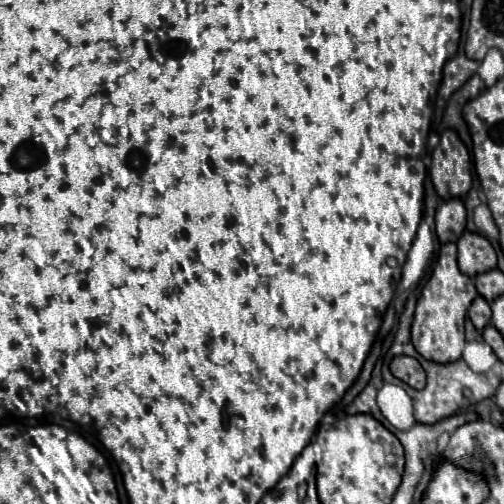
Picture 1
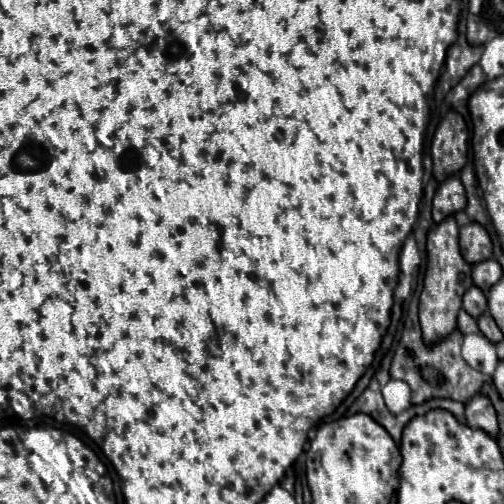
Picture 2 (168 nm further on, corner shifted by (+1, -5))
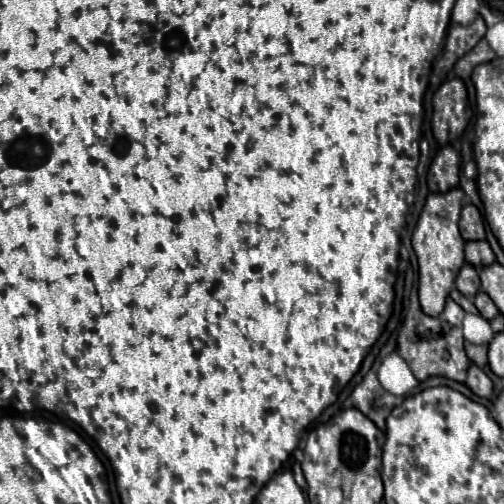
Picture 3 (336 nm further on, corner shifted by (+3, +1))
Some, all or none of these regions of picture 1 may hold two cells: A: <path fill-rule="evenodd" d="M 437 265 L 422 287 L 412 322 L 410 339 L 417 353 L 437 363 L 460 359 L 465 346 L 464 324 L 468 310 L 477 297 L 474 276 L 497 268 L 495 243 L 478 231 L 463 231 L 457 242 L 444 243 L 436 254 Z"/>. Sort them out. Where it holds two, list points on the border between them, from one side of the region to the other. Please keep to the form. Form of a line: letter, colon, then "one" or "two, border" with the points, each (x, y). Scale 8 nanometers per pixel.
A: two, border (456, 242), (458, 267), (473, 278)

